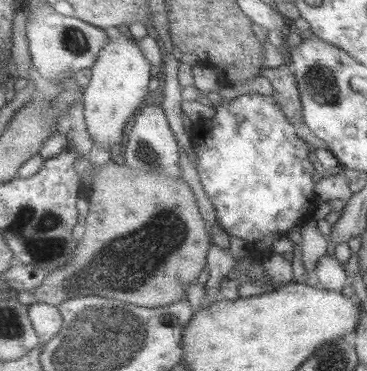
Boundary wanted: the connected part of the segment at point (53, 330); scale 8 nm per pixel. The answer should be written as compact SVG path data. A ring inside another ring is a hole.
M38 302L31 305L31 317L44 345L64 330L65 318L59 306Z

